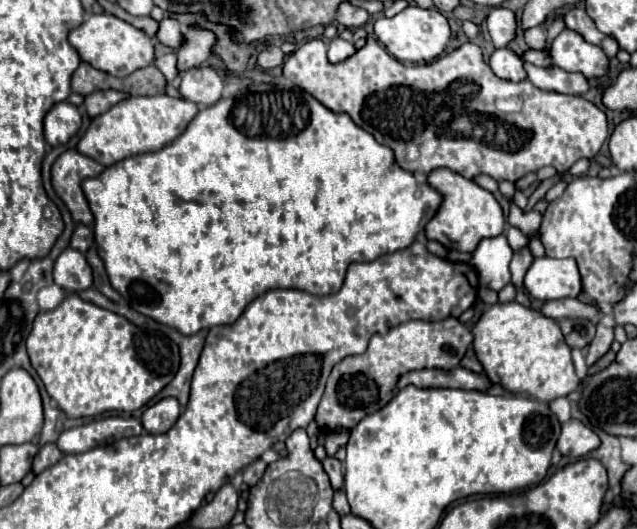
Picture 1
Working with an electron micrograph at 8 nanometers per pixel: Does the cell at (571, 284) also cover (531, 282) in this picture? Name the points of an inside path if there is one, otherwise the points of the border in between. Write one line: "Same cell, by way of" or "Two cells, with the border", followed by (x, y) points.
Same cell, by way of (542, 274), (532, 278)

